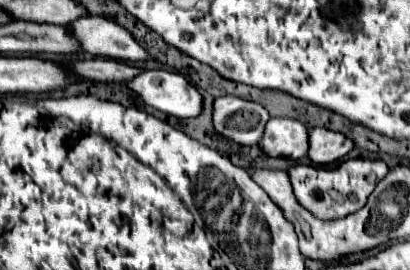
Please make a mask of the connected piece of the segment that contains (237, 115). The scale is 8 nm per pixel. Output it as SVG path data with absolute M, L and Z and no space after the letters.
M218 97L214 101L214 127L216 131L244 145L256 145L262 139L270 115L260 103L240 97Z

